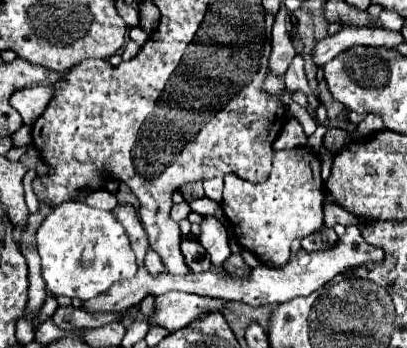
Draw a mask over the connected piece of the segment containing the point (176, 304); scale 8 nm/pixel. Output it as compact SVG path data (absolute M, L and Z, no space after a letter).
M169 291L155 299L155 311L149 319L149 325L163 327L167 331L177 331L183 325L191 323L195 317L215 309L221 309L219 299L183 291Z

